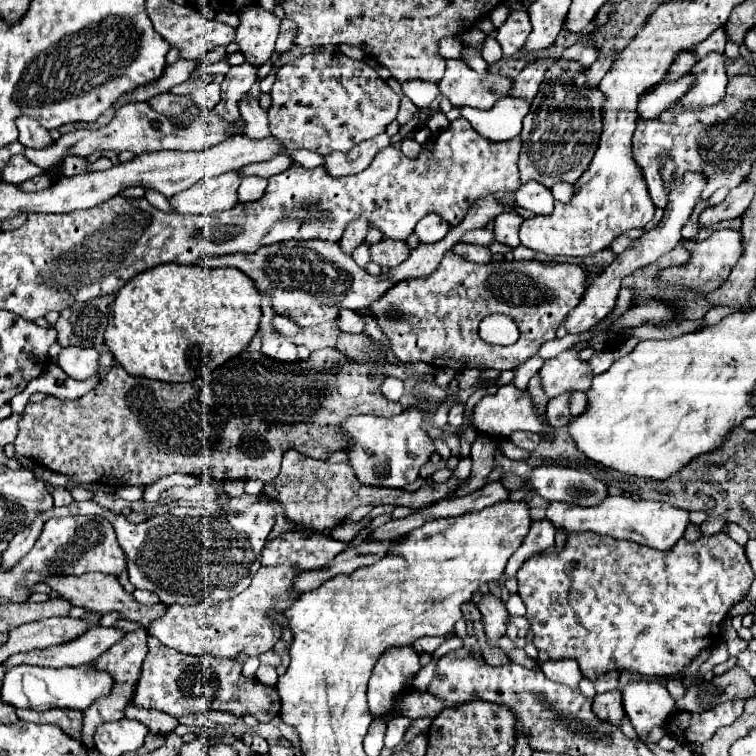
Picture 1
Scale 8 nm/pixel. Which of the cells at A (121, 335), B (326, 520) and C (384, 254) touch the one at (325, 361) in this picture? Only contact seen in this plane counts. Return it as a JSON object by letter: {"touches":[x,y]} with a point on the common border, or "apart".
{"A":{"touches":[151,378]},"B":{"touches":[297,451]},"C":"apart"}

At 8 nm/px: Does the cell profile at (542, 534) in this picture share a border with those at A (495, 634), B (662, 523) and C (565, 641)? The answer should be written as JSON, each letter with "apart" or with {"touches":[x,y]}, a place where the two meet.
{"A":"apart","B":{"touches":[552,522]},"C":{"touches":[530,557]}}

